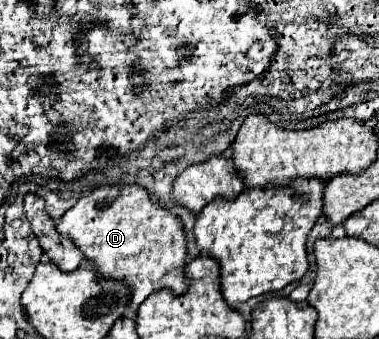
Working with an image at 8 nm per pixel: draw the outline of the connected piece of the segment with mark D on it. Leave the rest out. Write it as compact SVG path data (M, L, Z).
M138 185L128 187L100 187L84 197L78 199L78 203L68 209L62 219L56 223L56 231L62 237L72 239L76 247L82 251L82 255L94 263L96 273L104 279L114 279L120 283L126 283L130 289L128 295L128 309L136 311L140 303L154 291L168 289L174 295L182 295L188 289L188 283L184 281L184 257L186 257L186 239L182 233L180 219L164 209L158 203L150 201L150 195L146 189Z

